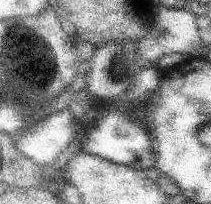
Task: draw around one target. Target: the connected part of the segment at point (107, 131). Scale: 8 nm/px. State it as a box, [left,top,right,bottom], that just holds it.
[81,68,163,170]

